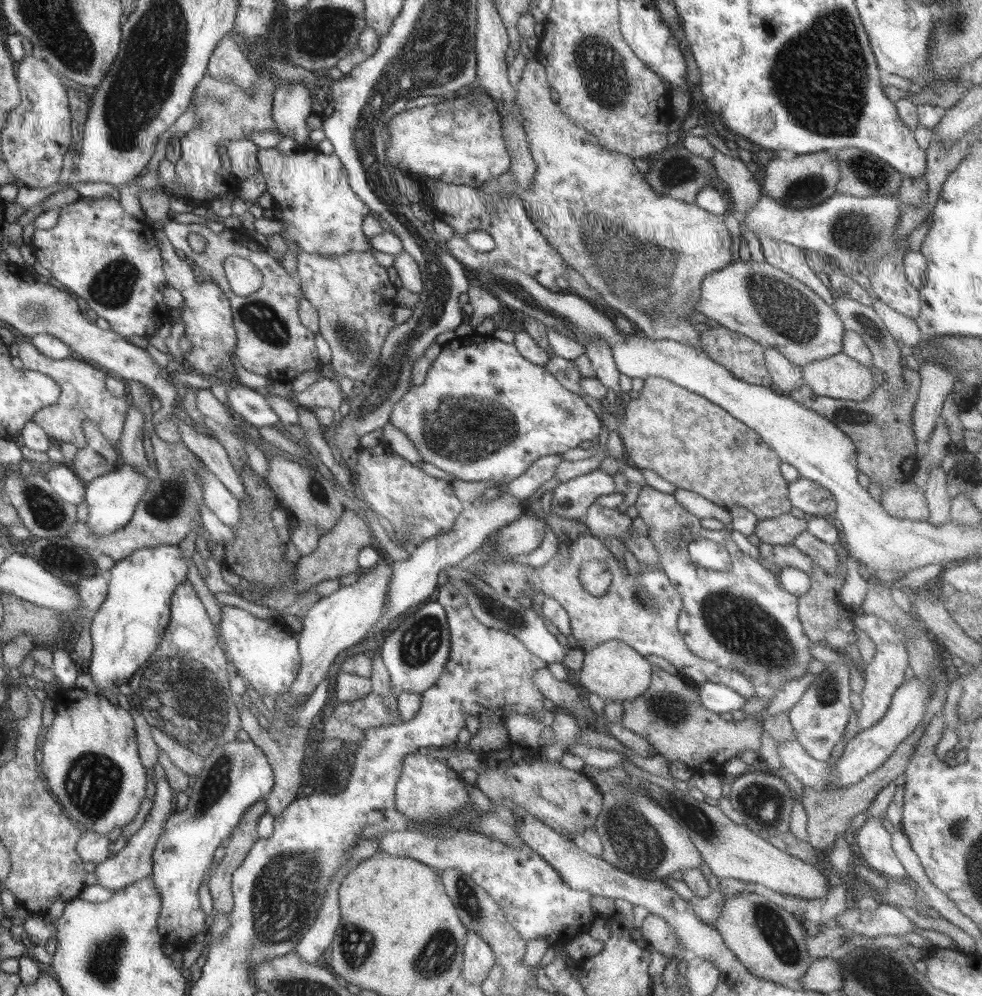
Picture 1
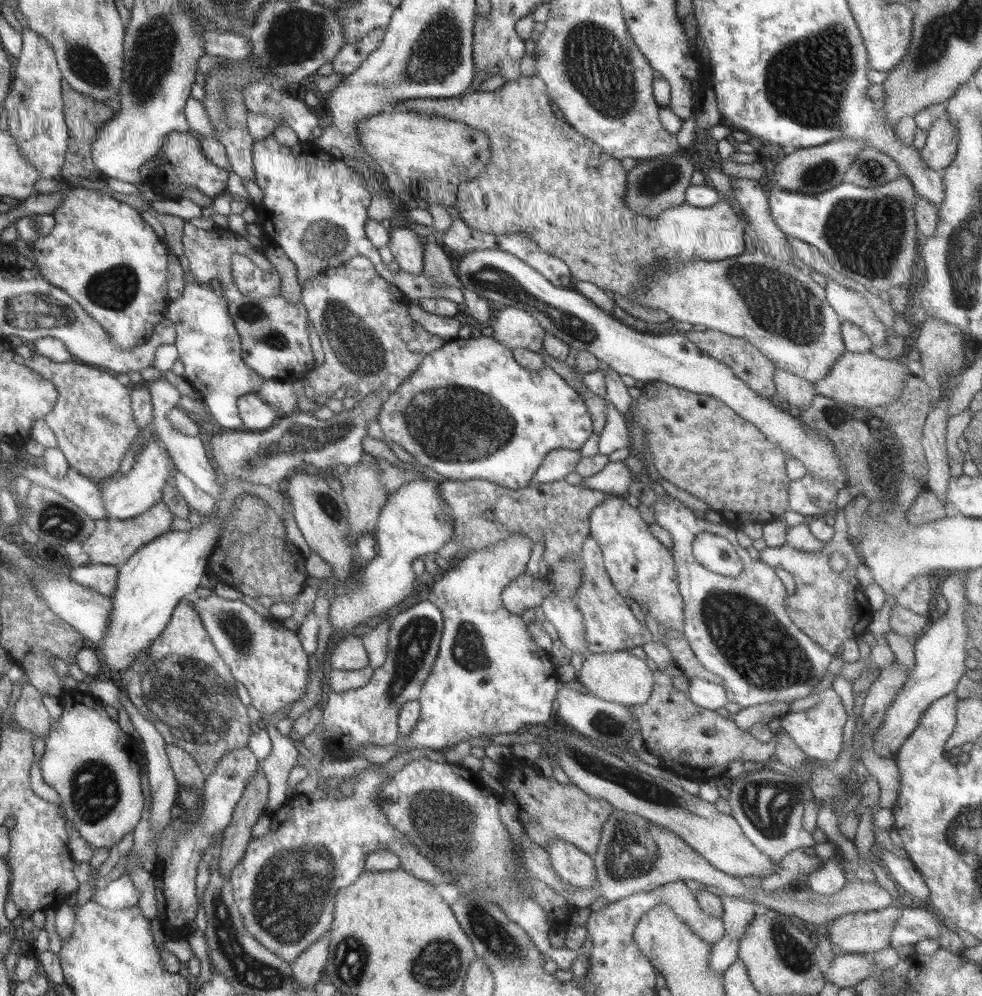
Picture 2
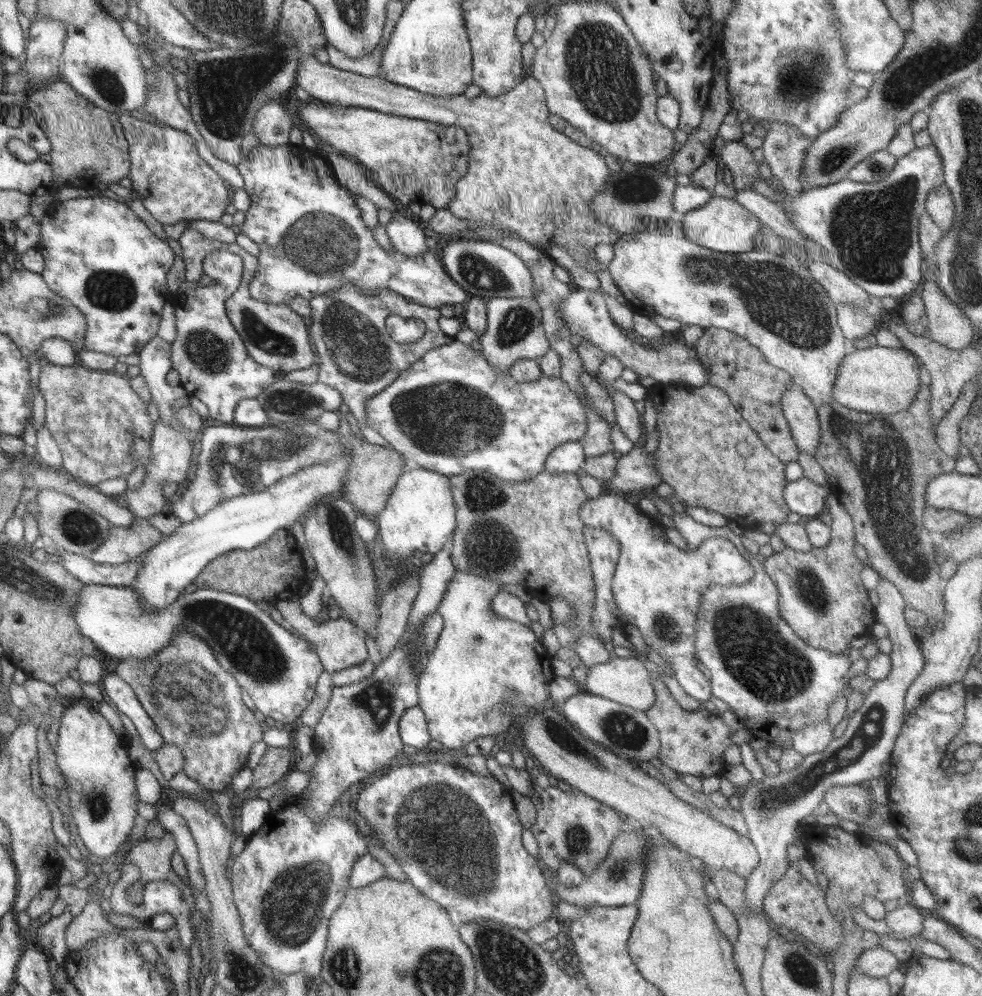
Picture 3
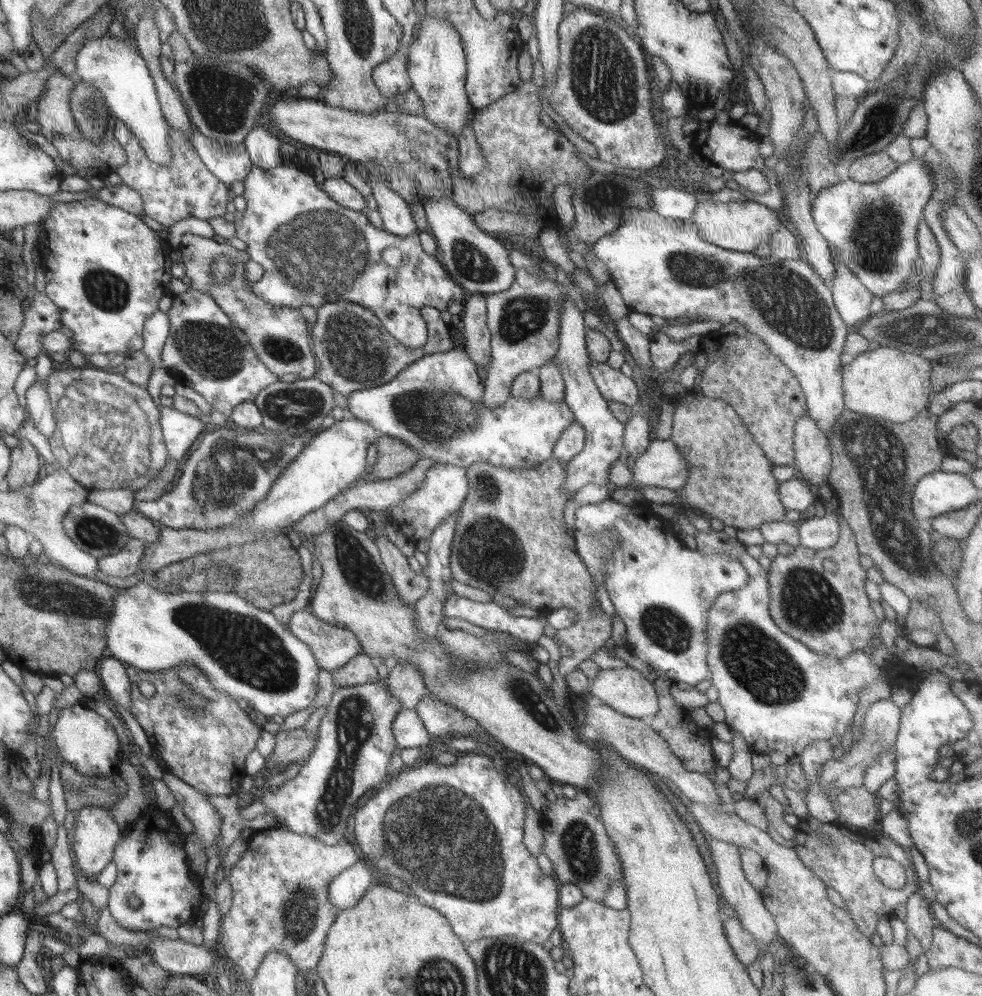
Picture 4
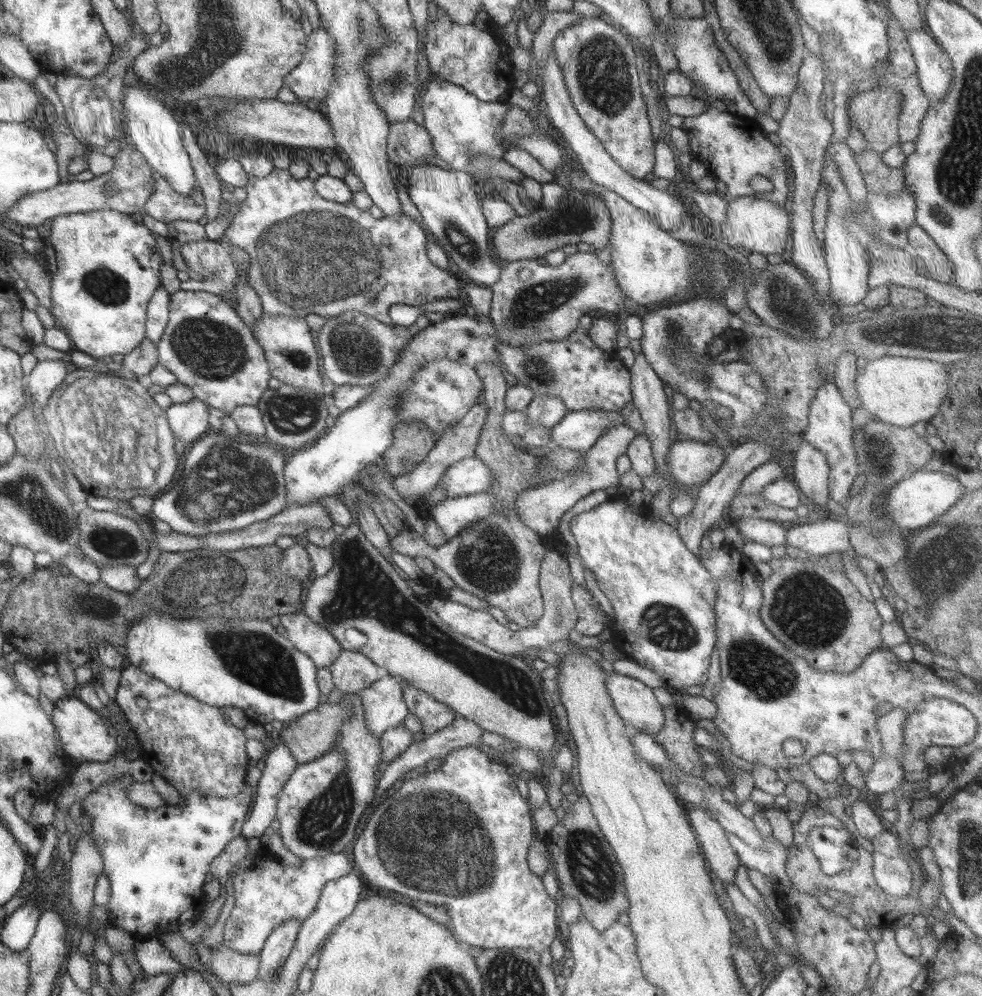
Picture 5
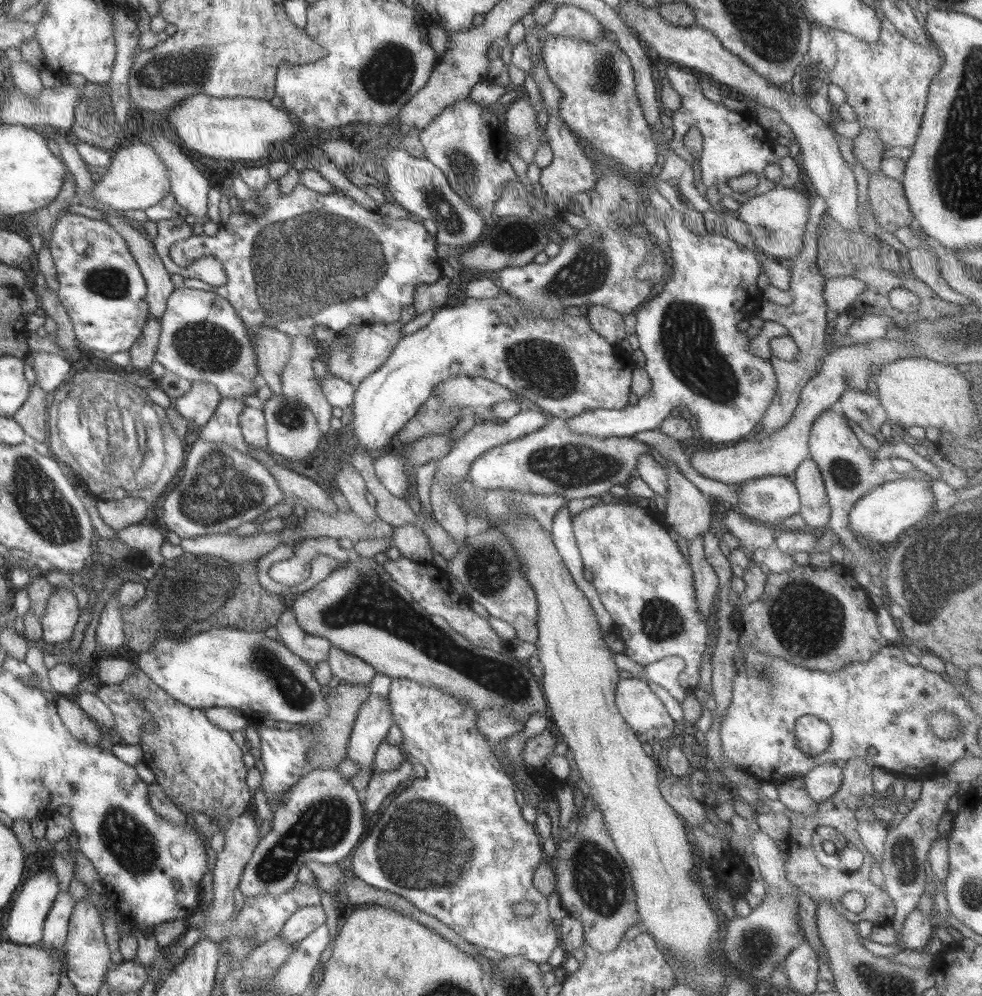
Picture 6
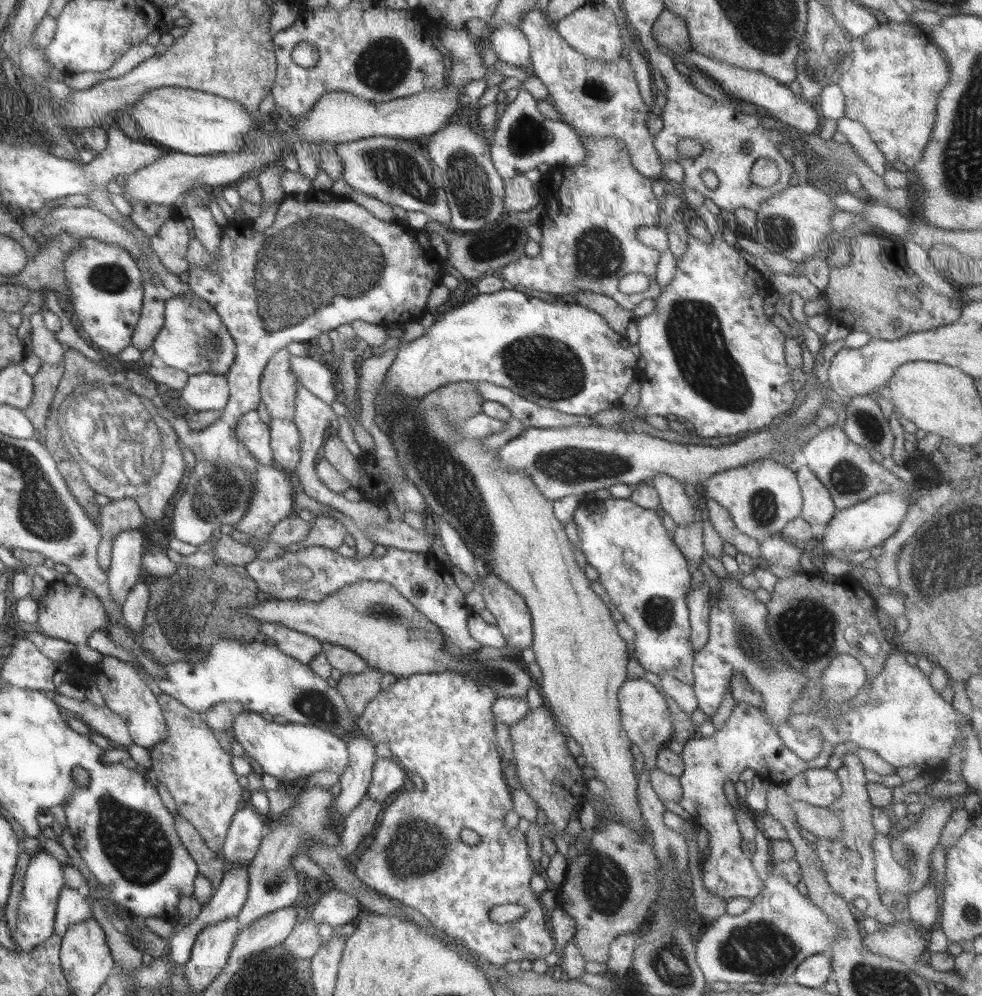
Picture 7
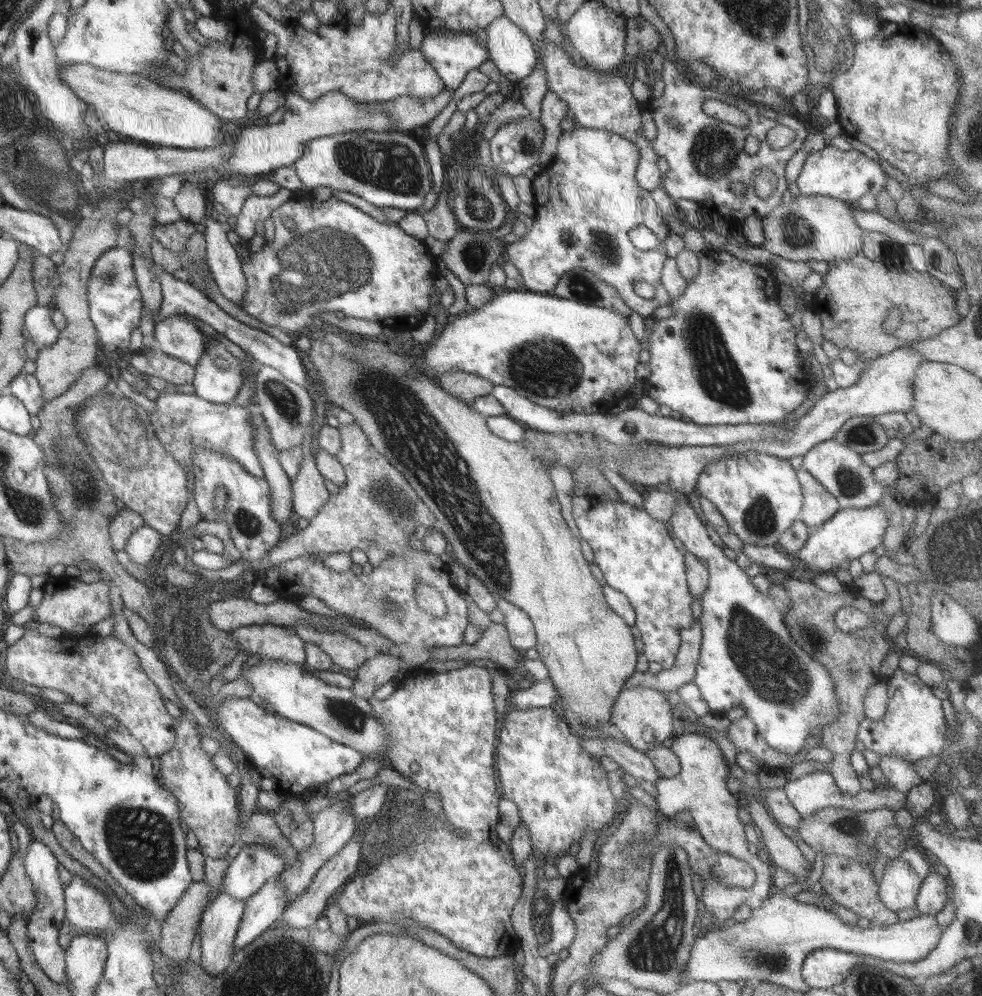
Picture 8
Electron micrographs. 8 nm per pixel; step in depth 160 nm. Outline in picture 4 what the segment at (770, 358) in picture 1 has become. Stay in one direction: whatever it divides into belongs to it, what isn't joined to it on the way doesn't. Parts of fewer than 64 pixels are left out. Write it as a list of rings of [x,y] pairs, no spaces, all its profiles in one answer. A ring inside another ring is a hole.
[[[809,414],[801,416],[794,427],[793,466],[799,472],[799,478],[816,489],[827,484],[831,469],[832,455],[829,438]]]

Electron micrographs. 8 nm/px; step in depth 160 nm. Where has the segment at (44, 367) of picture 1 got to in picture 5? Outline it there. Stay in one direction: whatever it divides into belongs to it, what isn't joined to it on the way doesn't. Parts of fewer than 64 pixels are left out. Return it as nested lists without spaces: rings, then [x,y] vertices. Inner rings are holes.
[[[70,369],[45,404],[44,418],[45,428],[48,428],[59,456],[89,494],[128,501],[137,496],[155,498],[174,478],[178,456],[174,450],[172,426],[168,426],[169,418],[135,377],[126,374],[120,378],[90,369]]]

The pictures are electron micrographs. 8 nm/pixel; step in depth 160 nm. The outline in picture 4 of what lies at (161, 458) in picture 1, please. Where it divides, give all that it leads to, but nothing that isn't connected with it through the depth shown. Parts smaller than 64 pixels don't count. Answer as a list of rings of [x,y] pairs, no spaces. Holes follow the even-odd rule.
[[[129,536],[126,546],[120,552],[97,560],[98,569],[107,576],[128,578],[137,572],[146,545],[143,540]]]

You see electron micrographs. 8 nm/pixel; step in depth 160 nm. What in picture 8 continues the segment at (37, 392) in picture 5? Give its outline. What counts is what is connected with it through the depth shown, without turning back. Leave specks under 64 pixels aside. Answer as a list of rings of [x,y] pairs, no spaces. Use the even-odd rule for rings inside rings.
[[[35,306],[26,313],[26,332],[36,345],[49,347],[59,337],[59,330],[51,319],[52,306]]]

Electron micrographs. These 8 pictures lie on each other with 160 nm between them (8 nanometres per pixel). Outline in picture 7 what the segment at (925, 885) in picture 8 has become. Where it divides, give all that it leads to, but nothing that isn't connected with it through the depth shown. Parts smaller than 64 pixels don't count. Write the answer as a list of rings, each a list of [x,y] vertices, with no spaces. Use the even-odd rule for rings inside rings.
[[[928,884],[907,897],[910,918],[927,933],[940,921],[938,888]]]

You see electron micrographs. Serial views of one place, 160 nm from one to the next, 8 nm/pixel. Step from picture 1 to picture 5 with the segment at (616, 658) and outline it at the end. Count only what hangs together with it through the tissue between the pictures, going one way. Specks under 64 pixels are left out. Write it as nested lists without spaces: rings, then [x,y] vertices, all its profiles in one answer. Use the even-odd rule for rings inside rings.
[[[618,673],[606,674],[605,683],[608,694],[612,698],[613,707],[626,724],[629,723],[638,732],[652,735],[665,725],[663,707],[658,703],[652,688],[635,678]]]

